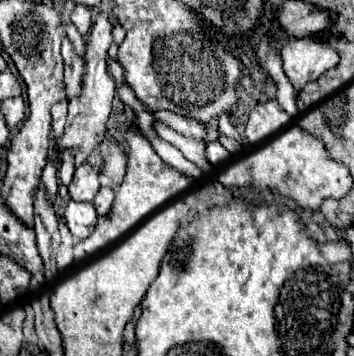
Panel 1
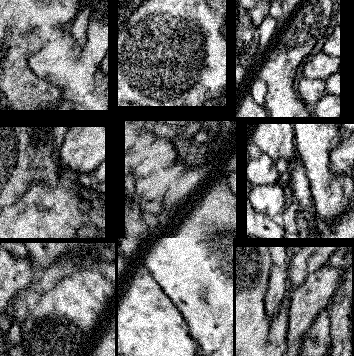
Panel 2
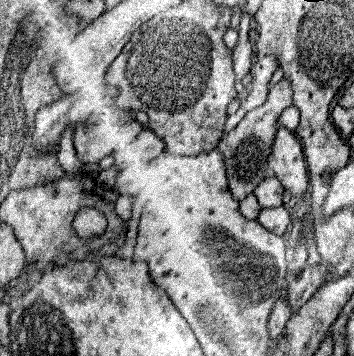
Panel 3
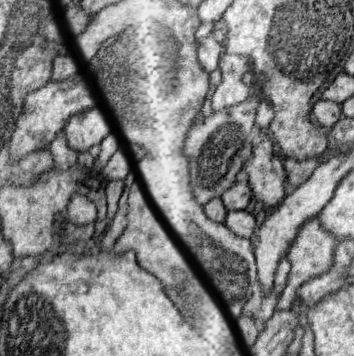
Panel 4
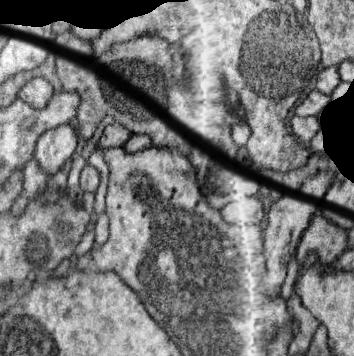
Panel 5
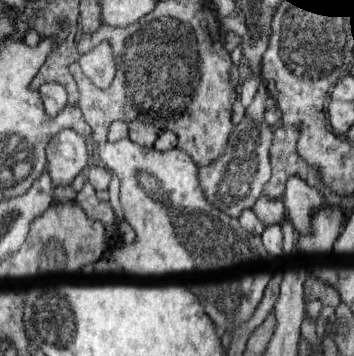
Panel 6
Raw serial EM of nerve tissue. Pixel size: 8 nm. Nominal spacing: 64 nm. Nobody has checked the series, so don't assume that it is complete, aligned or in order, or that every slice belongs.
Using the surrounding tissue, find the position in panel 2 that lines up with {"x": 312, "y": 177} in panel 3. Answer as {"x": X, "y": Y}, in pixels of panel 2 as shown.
{"x": 304, "y": 157}

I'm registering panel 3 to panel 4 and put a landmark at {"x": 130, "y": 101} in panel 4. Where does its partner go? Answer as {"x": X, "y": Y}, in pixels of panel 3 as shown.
{"x": 158, "y": 87}

